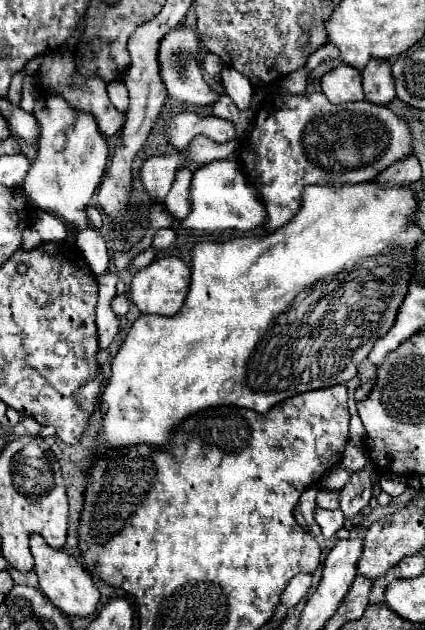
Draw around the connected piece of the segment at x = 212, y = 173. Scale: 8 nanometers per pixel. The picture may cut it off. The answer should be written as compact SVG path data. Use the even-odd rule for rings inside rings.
M215 161L195 171L191 181L191 213L181 221L183 229L233 229L255 231L267 223L267 211L257 195L257 189L241 175L235 161Z

